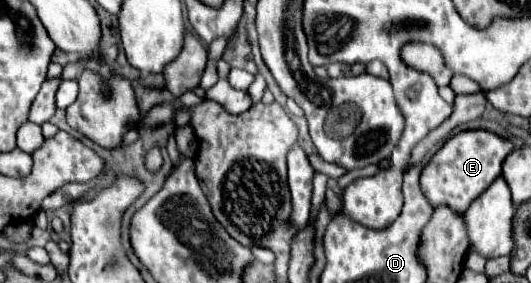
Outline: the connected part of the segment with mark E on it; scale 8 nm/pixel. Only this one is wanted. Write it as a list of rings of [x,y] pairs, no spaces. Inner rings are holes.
[[[466,130],[452,136],[422,170],[420,186],[432,206],[452,206],[458,214],[466,212],[470,202],[482,194],[500,174],[504,158],[514,150],[510,140],[496,136],[490,130]]]

